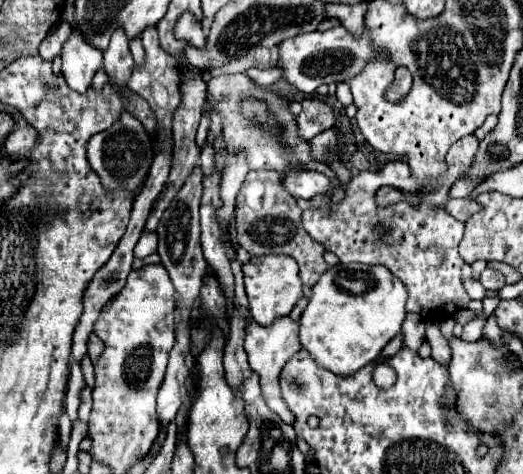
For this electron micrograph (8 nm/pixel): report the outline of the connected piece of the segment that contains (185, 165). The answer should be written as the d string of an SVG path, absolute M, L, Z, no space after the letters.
M187 69L181 71L181 103L173 115L173 139L175 139L175 147L173 147L173 163L171 163L171 175L169 175L169 181L165 183L161 195L157 197L157 201L153 203L153 209L151 209L151 215L147 219L147 225L145 225L145 231L155 231L157 229L157 223L163 215L163 211L169 207L171 199L179 193L179 189L183 187L187 175L197 167L197 161L199 161L199 155L201 155L201 149L195 145L195 133L197 133L197 127L199 127L199 119L201 119L201 111L205 107L205 81L201 77L201 71L195 71L195 69Z

